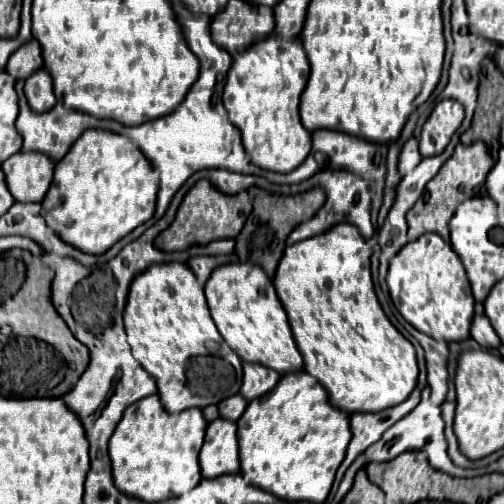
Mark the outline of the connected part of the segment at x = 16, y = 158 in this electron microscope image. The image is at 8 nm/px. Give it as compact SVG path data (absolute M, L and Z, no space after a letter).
M17 152L5 160L1 170L15 202L41 202L53 180L53 166L49 156L37 152Z

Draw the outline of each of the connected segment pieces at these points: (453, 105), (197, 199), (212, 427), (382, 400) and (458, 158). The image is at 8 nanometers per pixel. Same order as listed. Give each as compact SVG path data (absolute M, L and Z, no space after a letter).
M441 100L423 126L419 144L421 154L425 158L441 154L449 144L451 136L455 134L455 130L461 126L463 118L465 110L457 100Z
M199 180L183 198L175 220L167 230L163 230L155 238L155 246L163 252L175 252L175 250L187 250L195 244L209 244L213 240L225 240L235 238L245 224L245 214L237 208L237 198L221 194L215 190L207 180Z
M217 418L207 426L205 442L199 452L203 478L217 478L239 472L237 456L237 424Z
M337 224L325 234L301 240L285 248L285 254L275 272L275 290L289 316L293 338L303 356L303 370L327 388L329 400L335 408L353 412L381 412L393 408L409 398L417 386L419 366L415 346L389 322L377 302L371 270L371 248L351 224Z
M473 142L471 146L457 144L453 156L441 166L441 172L427 184L427 199L424 199L423 196L420 197L413 208L409 210L409 214L407 214L407 224L409 224L407 238L413 242L421 234L435 232L447 242L449 240L447 224L449 224L451 216L455 214L455 210L461 202L471 198L475 194L475 190L479 190L485 184L485 178L487 178L489 170L493 168L493 164L495 162L489 156L487 146L483 142Z

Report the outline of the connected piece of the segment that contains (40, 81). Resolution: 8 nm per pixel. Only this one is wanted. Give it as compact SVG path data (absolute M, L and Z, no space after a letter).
M41 68L33 76L25 80L25 96L29 102L29 108L37 114L51 110L55 106L55 96L53 96L53 84L51 76Z

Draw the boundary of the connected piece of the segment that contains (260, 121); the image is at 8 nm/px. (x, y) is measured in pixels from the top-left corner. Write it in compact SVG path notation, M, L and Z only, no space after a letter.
M275 34L233 56L233 66L223 88L223 106L229 122L239 128L249 162L287 174L305 162L311 134L299 120L299 96L309 78L309 62L299 40L279 40Z

